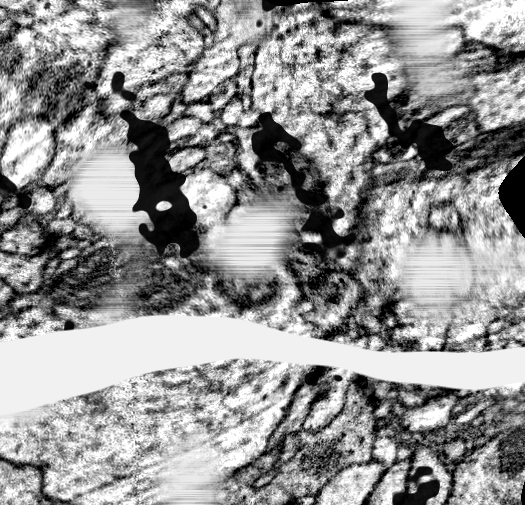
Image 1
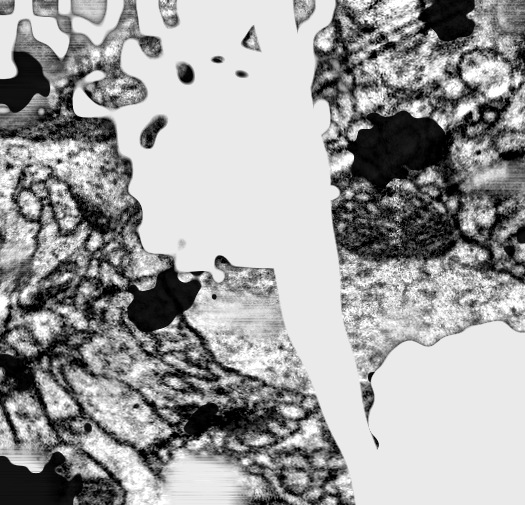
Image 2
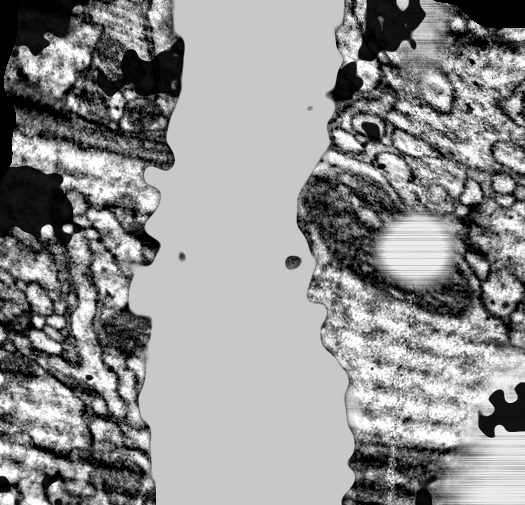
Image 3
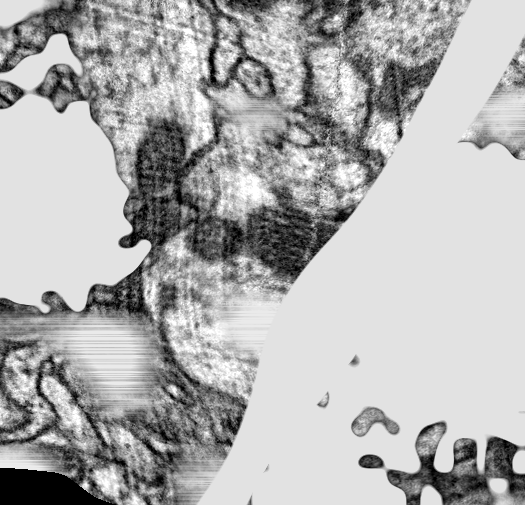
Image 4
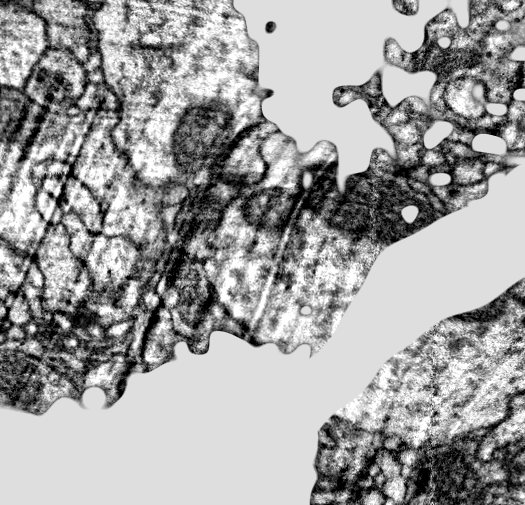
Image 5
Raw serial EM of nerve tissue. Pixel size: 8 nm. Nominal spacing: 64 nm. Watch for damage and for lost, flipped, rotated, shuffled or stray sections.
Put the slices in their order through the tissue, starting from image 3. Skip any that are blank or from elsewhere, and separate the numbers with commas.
3, 2, 1, 5, 4

